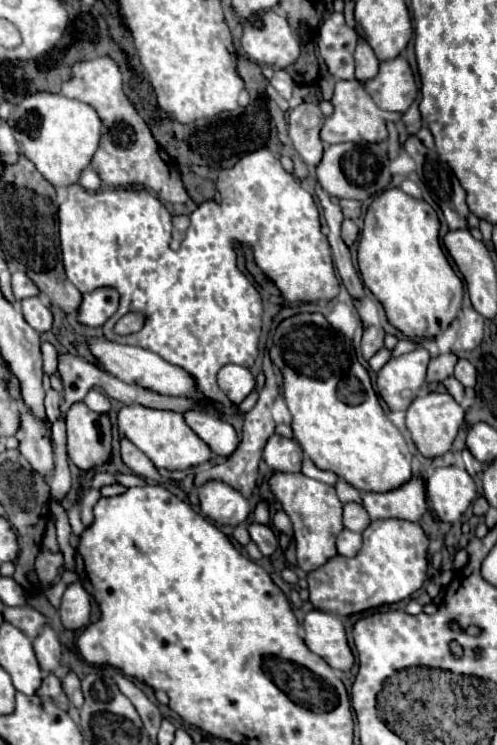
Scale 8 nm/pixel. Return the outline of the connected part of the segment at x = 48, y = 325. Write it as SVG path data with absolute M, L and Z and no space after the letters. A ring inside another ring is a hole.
M28 297L22 301L22 315L30 327L34 327L38 333L52 329L52 313L50 309L40 301L40 297Z

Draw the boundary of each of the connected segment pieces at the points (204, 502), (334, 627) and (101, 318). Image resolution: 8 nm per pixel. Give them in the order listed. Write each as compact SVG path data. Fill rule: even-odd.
M208 481L198 489L202 513L218 525L240 525L250 515L250 503L226 483Z
M312 609L306 615L304 641L308 649L322 657L332 669L350 671L350 667L354 665L354 657L348 647L344 627L335 615Z
M110 287L96 289L92 293L82 295L82 303L78 307L78 321L82 325L100 327L116 309L118 309L118 293Z

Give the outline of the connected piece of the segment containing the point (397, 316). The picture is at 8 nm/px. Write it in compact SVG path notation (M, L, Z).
M398 187L384 189L368 207L364 229L358 241L358 270L364 285L384 305L388 321L408 337L436 337L458 315L464 295L462 279L454 273L440 247L440 221L436 211L424 201L406 195Z

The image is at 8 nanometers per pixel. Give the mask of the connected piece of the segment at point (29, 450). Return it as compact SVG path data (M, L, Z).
M30 411L20 413L20 427L16 431L18 451L28 459L32 469L44 477L52 477L54 471L54 451L50 435L40 419Z

